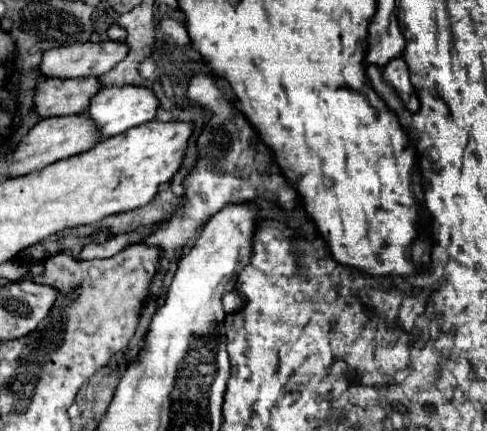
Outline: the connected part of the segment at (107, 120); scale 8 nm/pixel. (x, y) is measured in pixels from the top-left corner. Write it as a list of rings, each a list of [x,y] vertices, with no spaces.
[[[127,85],[127,87],[103,87],[91,99],[87,115],[99,127],[99,137],[109,139],[113,135],[119,135],[119,133],[131,129],[131,127],[137,127],[141,123],[151,121],[155,117],[157,105],[159,105],[159,101],[157,101],[155,93],[151,89],[147,89],[147,87],[133,87],[133,85]]]

